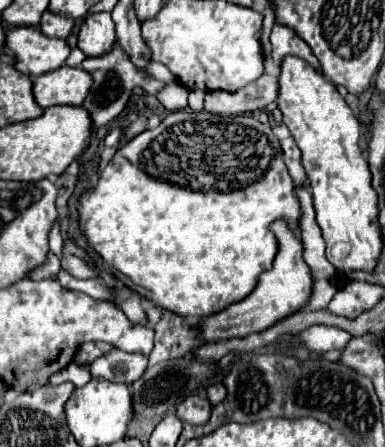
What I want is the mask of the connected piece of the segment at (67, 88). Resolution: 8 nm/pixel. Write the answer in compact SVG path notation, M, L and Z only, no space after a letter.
M63 66L55 72L47 72L47 76L33 78L33 94L41 108L49 108L55 104L81 106L93 86L93 78L83 68Z

